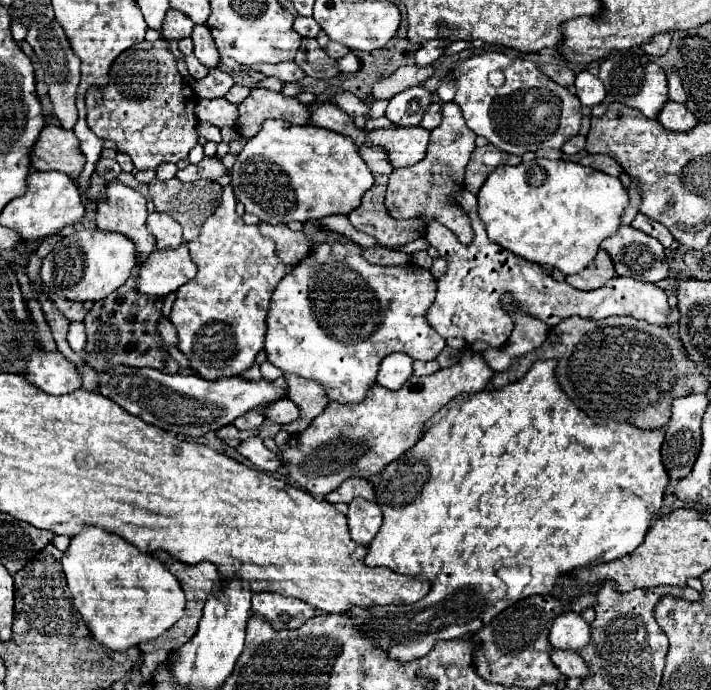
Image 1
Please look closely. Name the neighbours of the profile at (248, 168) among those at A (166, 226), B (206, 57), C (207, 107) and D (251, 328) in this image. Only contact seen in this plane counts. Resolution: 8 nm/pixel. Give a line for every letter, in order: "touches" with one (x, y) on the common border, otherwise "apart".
A: apart
B: apart
C: apart
D: touches (233, 193)

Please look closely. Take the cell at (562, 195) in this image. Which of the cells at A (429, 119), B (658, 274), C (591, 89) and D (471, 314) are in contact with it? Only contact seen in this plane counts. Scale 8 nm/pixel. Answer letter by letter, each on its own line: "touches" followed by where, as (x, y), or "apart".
A: apart
B: touches (609, 236)
C: apart
D: touches (500, 245)

